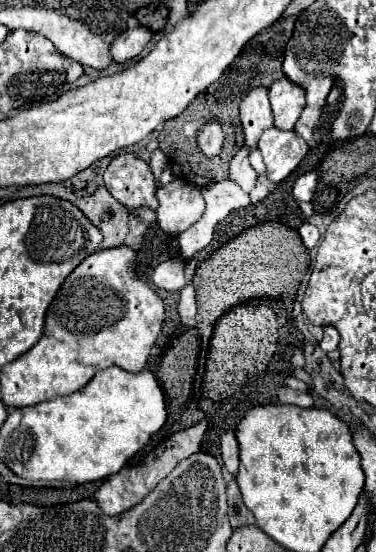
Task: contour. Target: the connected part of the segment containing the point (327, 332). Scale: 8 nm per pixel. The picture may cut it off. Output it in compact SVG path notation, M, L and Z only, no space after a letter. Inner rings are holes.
M331 325L324 328L323 338L320 346L325 353L330 353L338 348L340 336L338 331Z

